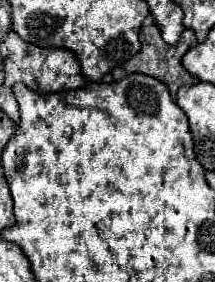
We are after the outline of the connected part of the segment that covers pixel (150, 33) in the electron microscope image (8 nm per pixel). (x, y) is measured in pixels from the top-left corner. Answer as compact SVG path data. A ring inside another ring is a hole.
M152 24L152 26L142 26L142 30L140 30L140 42L142 42L140 52L138 52L132 60L128 60L124 66L120 66L120 70L124 70L124 74L142 72L142 74L154 76L154 78L158 78L160 82L164 82L164 84L168 86L168 90L170 90L172 96L178 92L180 86L184 86L184 84L196 84L196 82L198 82L198 78L192 76L192 74L182 66L182 56L186 54L186 50L190 50L192 46L198 44L198 40L196 40L196 36L194 36L192 30L184 30L180 42L174 44L174 46L170 46L170 44L166 44L166 42L162 40L160 28L158 28L156 24Z

